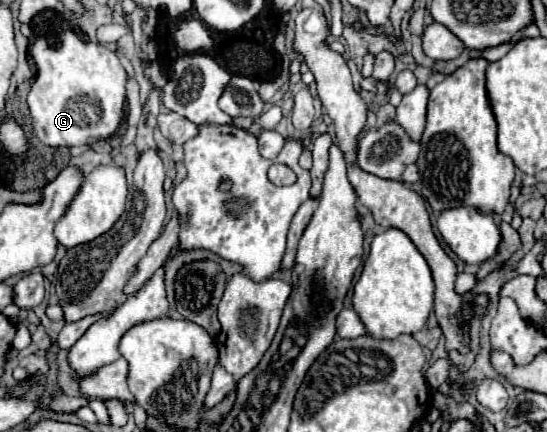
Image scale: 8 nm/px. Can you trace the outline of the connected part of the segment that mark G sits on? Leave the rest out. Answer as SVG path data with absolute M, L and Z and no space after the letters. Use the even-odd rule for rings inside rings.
M56 16L50 18L46 26L52 34L38 34L30 50L38 74L28 94L28 108L38 140L48 146L70 148L90 146L98 140L110 138L124 116L124 66L112 48L96 42L82 42L74 32L58 30L60 20ZM96 72L100 72L100 80L96 78Z

